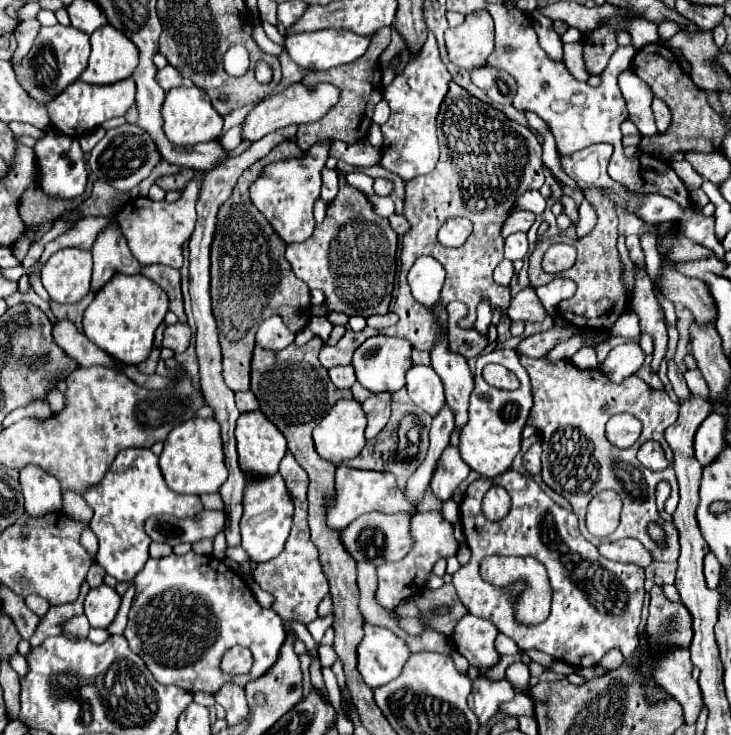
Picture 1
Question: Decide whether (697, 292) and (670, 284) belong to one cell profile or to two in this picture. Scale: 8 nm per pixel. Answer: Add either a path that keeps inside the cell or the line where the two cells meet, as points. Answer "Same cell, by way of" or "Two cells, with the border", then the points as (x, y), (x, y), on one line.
Same cell, by way of (683, 285)

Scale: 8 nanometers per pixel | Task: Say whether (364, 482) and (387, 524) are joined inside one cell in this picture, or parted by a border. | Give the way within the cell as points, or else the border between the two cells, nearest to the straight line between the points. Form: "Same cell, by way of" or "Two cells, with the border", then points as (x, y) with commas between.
Two cells, with the border (340, 532), (343, 529), (346, 529), (355, 519), (357, 519), (357, 517), (365, 515), (365, 513), (379, 512), (384, 514), (408, 514)

